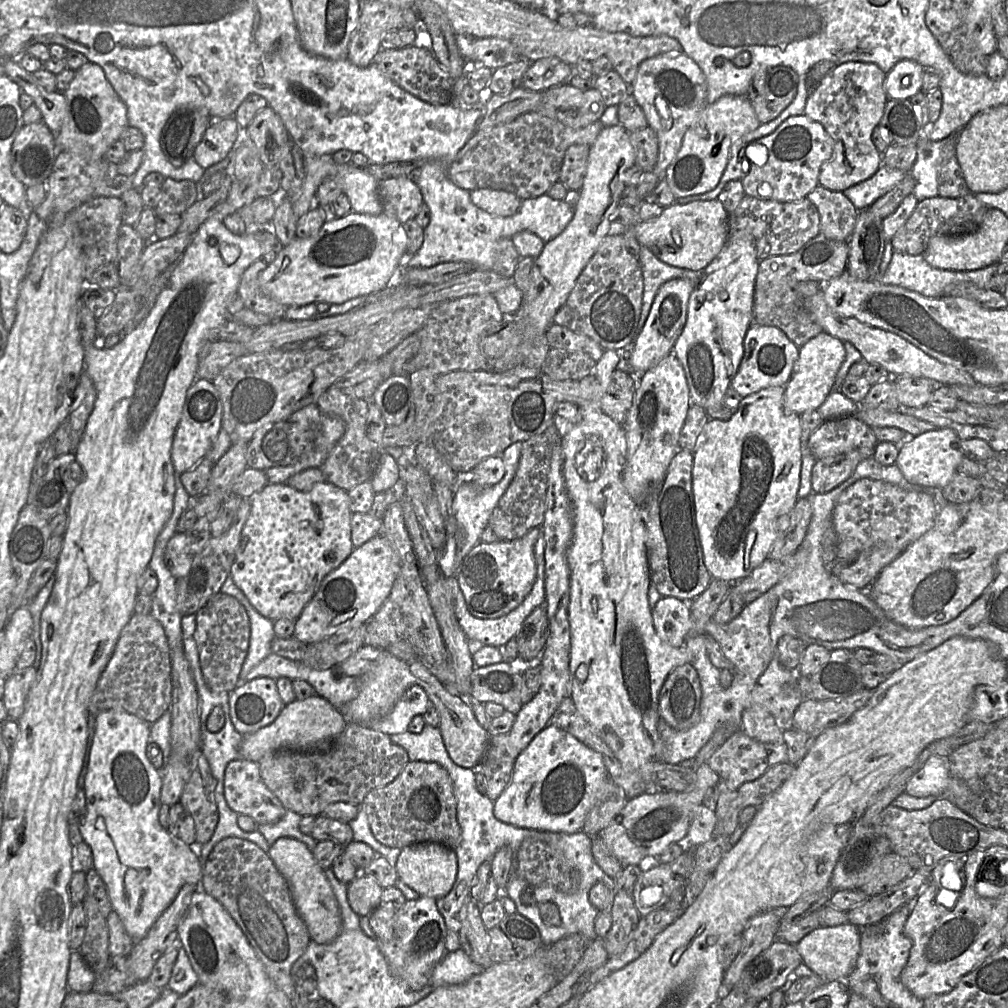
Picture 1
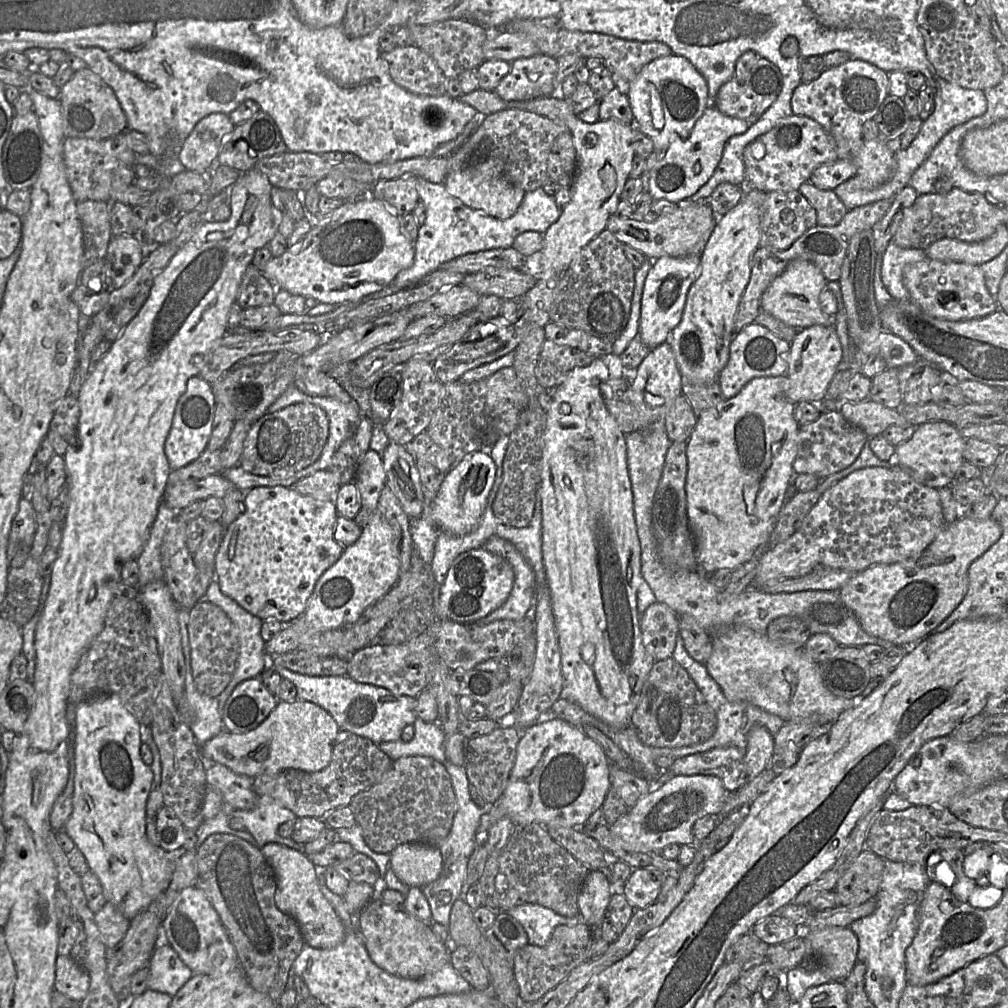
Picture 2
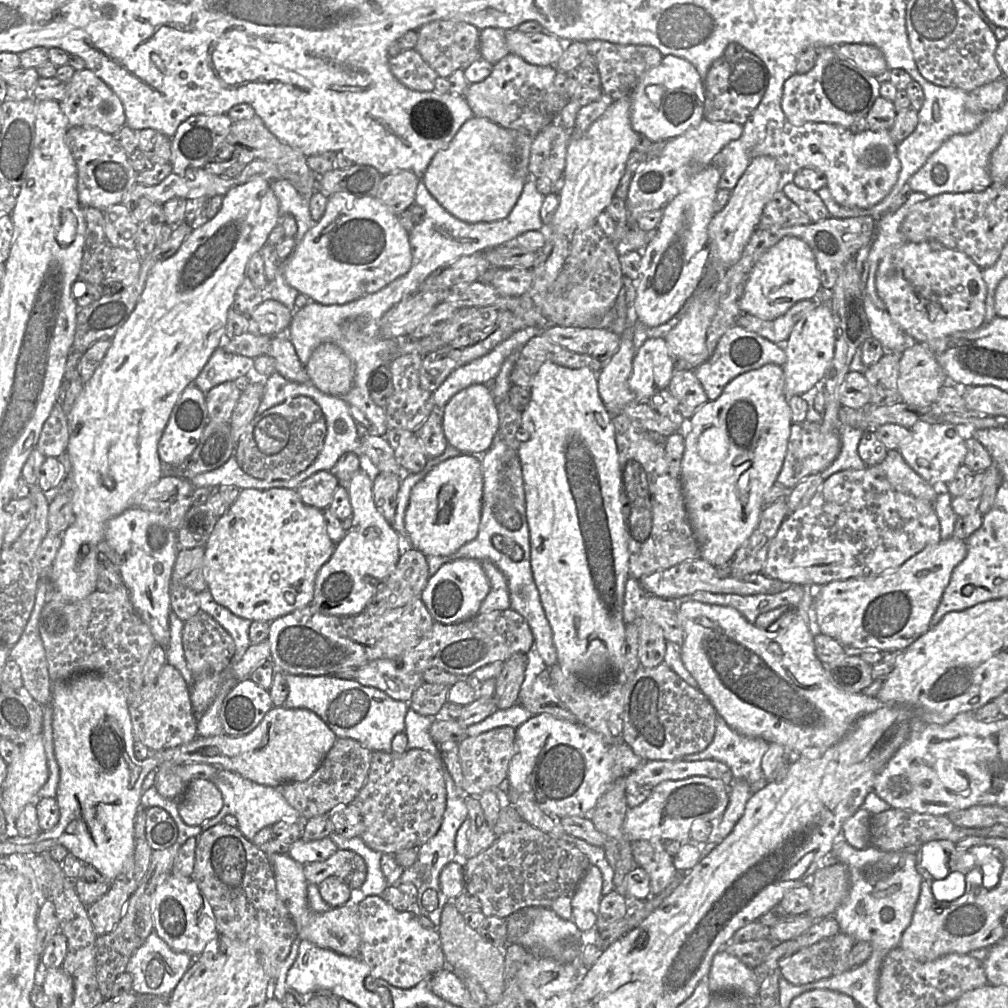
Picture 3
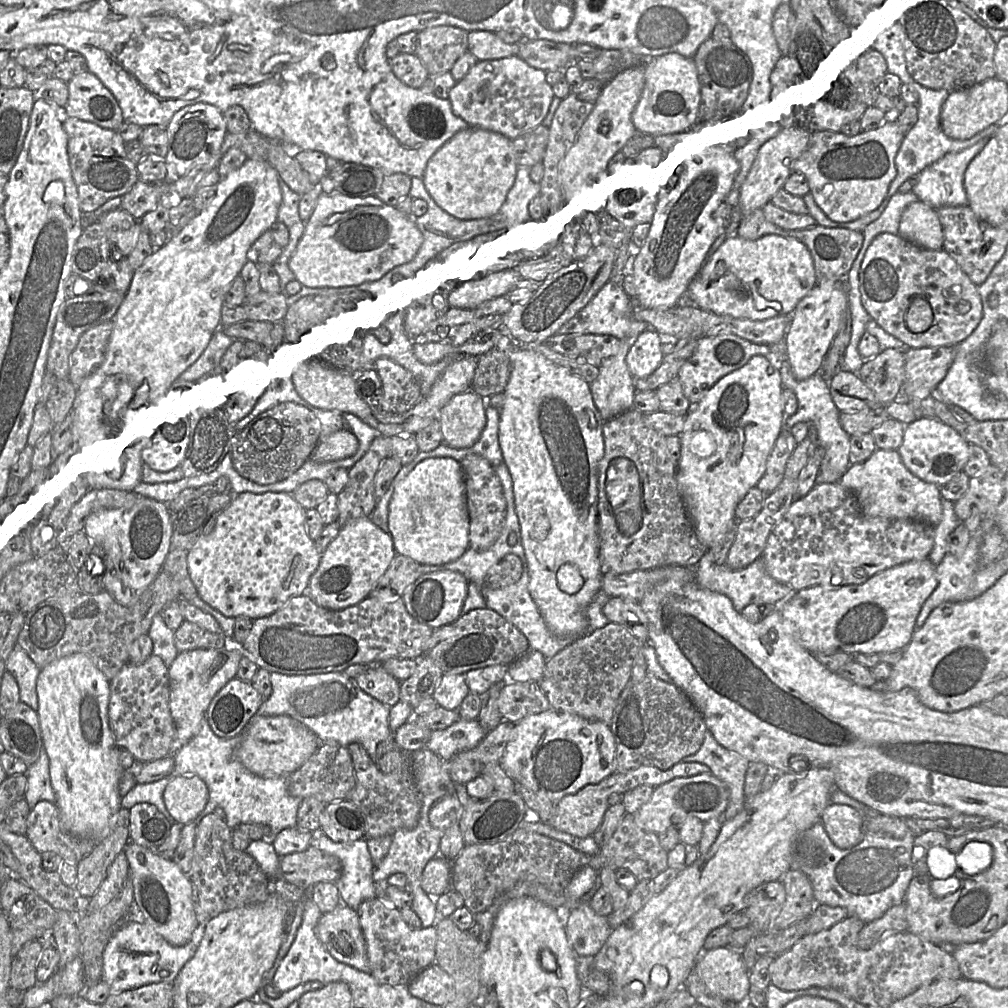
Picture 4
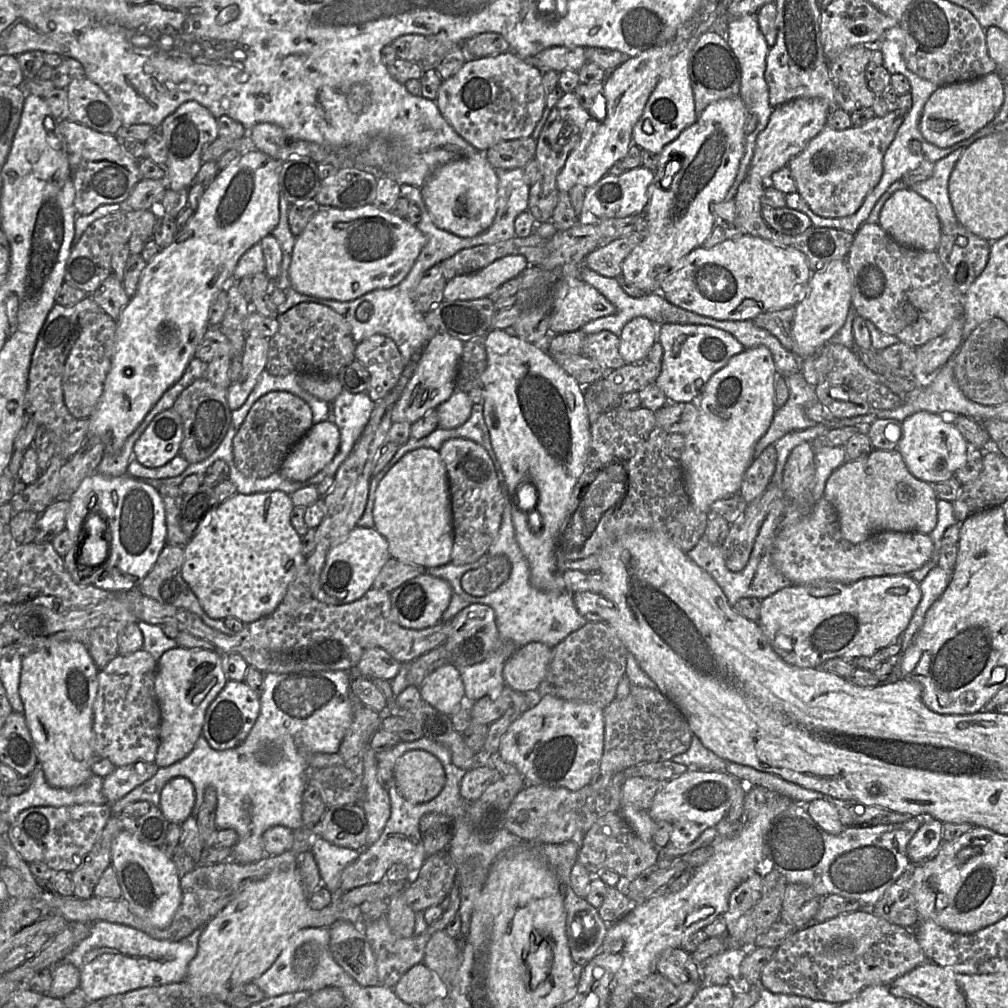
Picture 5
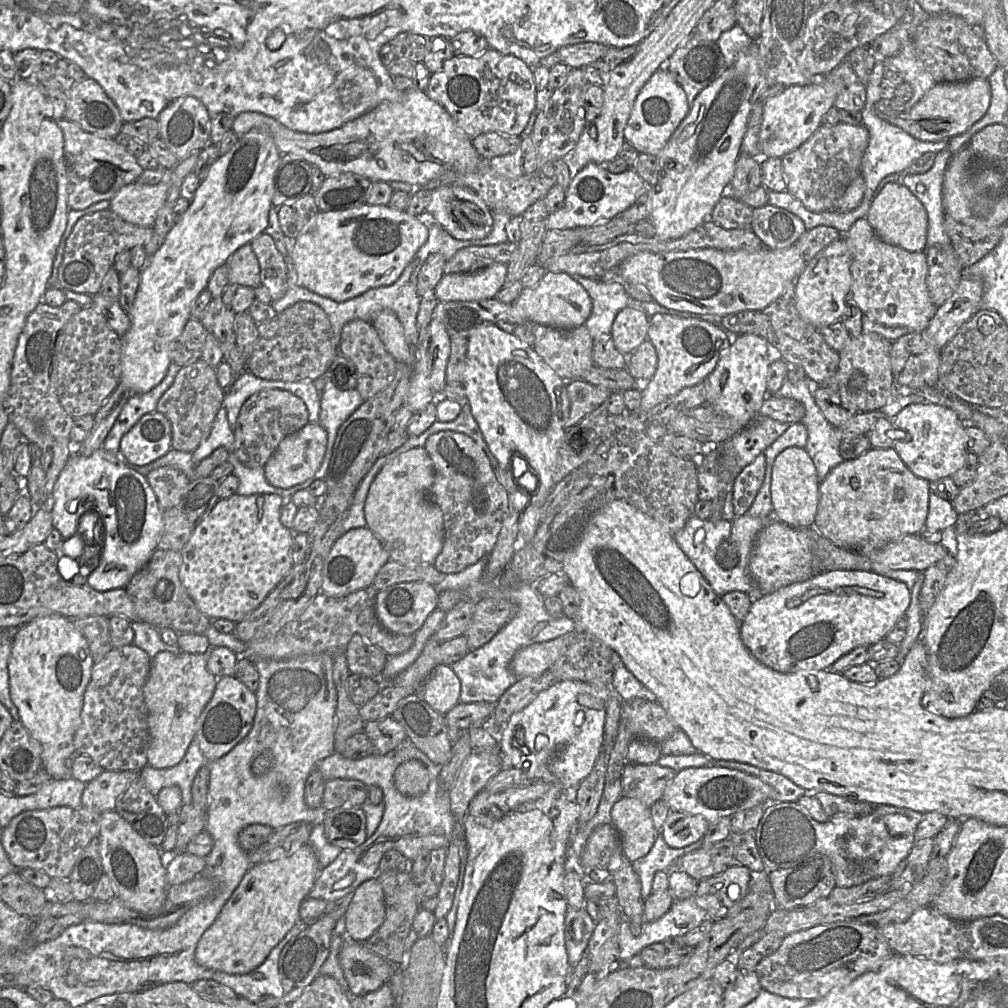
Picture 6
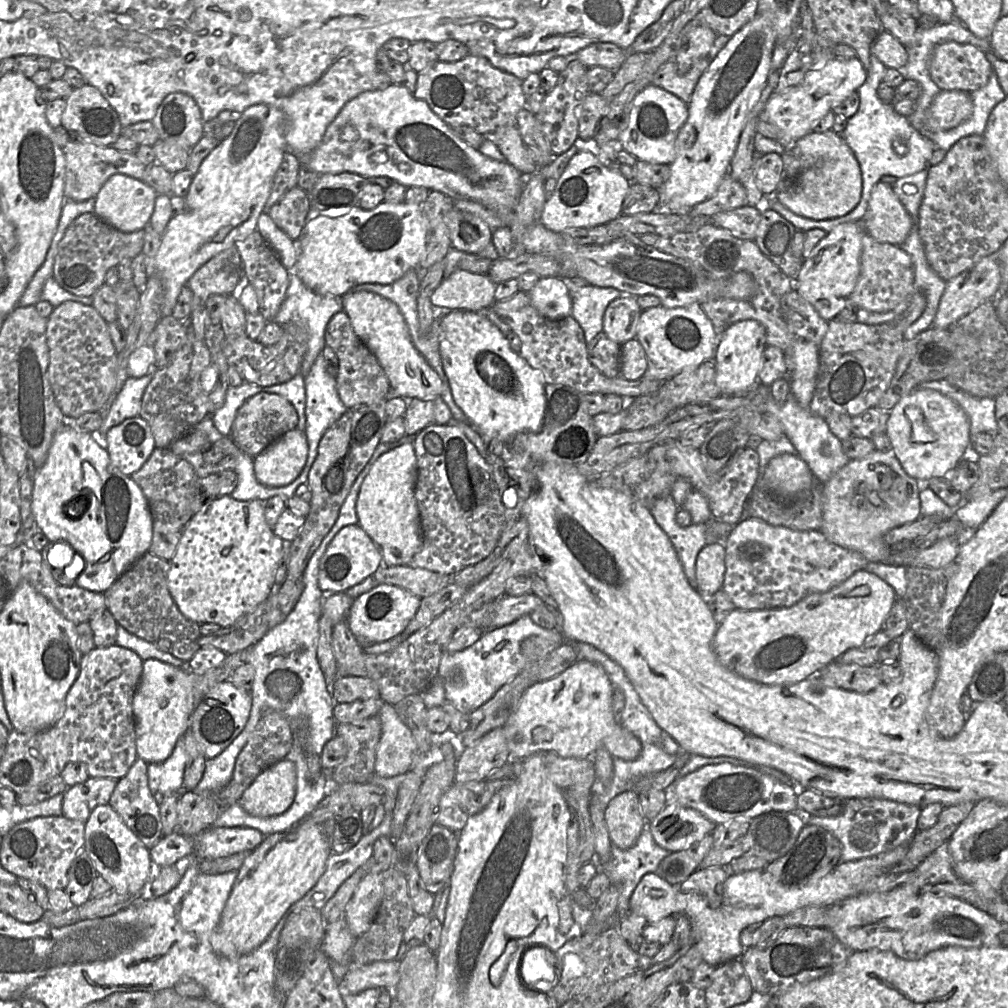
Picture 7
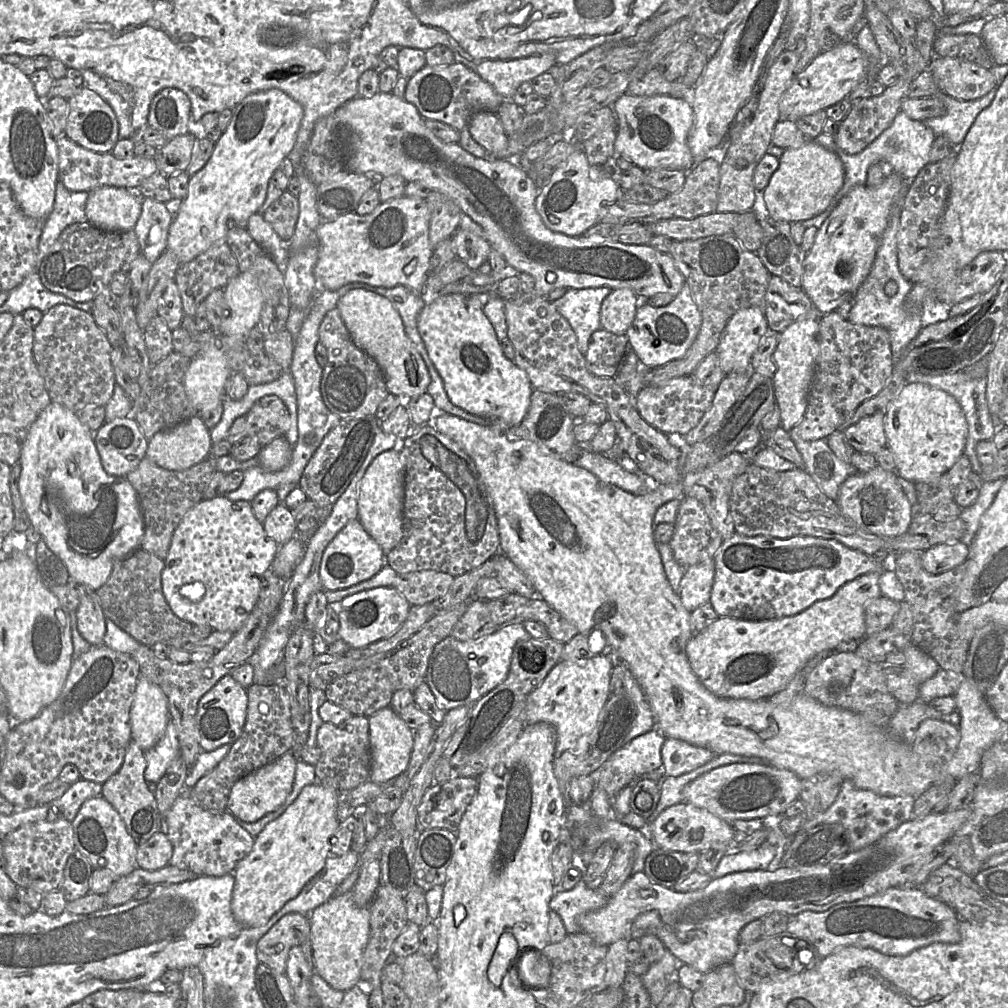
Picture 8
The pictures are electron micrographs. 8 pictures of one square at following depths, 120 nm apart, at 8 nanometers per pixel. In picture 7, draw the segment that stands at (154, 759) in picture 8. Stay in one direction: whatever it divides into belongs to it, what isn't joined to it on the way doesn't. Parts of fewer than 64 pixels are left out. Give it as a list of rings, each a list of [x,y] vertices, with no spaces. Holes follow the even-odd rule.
[[[181,737],[168,759],[164,762],[148,764],[148,785],[152,793],[181,795],[184,789],[186,762],[187,752]]]

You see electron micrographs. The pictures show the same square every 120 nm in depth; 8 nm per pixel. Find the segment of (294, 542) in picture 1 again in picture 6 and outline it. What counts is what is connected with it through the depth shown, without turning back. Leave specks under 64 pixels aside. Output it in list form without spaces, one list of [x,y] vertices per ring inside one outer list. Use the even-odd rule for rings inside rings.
[[[236,493],[227,499],[220,499],[195,526],[181,550],[179,579],[197,608],[210,620],[242,621],[261,605],[292,568],[294,532],[280,521],[283,501],[277,494],[242,496]]]

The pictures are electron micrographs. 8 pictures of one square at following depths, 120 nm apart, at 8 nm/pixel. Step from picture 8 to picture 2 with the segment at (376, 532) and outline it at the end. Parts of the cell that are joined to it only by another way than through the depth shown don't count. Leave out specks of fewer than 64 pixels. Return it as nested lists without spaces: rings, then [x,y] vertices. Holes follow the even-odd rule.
[[[481,449],[467,454],[443,475],[439,491],[431,504],[432,519],[441,532],[464,535],[479,525],[495,481],[496,470],[489,452]]]

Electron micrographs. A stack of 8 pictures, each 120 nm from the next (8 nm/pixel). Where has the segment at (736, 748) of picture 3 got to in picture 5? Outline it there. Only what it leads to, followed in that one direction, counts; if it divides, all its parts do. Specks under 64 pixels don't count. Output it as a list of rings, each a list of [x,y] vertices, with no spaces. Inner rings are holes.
[[[692,737],[689,749],[674,756],[672,762],[683,764],[689,770],[725,771],[726,761],[707,749],[698,737]]]

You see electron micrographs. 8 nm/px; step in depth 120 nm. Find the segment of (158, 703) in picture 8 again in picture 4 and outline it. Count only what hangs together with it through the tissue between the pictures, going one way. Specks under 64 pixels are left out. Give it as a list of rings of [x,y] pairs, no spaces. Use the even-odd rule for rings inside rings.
[[[237,646],[219,649],[195,649],[179,652],[169,666],[170,712],[176,726],[172,754],[178,752],[200,731],[209,705],[229,681],[236,678],[239,662],[244,653]]]

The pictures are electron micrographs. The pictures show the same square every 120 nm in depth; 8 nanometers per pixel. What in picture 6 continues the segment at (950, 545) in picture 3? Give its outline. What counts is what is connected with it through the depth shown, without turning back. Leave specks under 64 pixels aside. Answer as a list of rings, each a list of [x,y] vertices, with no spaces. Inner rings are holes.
[[[831,570],[805,581],[755,597],[744,620],[740,622],[740,636],[762,664],[780,673],[826,670],[841,656],[859,646],[871,646],[885,638],[903,616],[911,602],[911,591],[905,583],[862,570]]]

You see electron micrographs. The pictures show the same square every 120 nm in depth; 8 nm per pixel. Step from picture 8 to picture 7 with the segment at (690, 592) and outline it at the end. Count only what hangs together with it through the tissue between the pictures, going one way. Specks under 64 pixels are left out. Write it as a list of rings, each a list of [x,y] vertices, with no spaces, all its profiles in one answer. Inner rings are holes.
[[[716,542],[704,546],[695,565],[696,590],[707,598],[722,588],[725,574],[725,545]]]

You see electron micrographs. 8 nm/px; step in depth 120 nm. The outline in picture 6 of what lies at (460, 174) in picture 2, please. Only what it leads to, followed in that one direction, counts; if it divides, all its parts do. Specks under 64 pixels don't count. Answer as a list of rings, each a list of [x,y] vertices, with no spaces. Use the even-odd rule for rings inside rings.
[[[444,185],[431,193],[427,213],[451,236],[461,241],[478,241],[493,229],[493,212],[473,191],[453,185]]]

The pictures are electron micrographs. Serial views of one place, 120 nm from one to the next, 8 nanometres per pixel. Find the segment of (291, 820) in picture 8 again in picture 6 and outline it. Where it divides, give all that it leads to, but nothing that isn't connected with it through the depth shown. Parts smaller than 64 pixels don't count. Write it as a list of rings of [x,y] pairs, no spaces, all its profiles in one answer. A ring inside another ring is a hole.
[[[309,843],[278,859],[253,864],[215,922],[201,936],[195,953],[197,962],[207,968],[230,974],[247,974],[255,970],[287,932],[301,921],[300,906],[314,888],[320,870],[316,853]]]

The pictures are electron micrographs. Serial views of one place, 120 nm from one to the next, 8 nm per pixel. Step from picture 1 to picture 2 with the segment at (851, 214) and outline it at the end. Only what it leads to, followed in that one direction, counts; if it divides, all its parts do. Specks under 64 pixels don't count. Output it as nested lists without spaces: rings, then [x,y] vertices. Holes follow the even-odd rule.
[[[810,182],[803,183],[798,190],[814,207],[818,226],[835,226],[848,209],[833,190],[821,190]]]

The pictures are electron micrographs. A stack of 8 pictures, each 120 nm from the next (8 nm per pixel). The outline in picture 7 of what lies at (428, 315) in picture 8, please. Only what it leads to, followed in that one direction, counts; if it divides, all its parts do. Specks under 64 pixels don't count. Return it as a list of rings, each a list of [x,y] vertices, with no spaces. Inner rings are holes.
[[[450,310],[439,318],[440,336],[439,336],[439,353],[442,367],[448,379],[448,384],[452,397],[456,405],[466,415],[467,420],[483,436],[484,441],[488,443],[491,440],[507,441],[518,432],[537,432],[542,425],[545,410],[545,386],[546,382],[543,373],[532,368],[519,353],[513,351],[510,347],[506,336],[481,312],[468,310]]]

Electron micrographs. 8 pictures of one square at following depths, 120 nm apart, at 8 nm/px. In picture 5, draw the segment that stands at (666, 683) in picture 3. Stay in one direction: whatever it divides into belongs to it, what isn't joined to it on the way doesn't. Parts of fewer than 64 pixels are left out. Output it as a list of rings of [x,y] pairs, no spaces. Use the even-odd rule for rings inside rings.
[[[631,685],[628,696],[624,699],[614,699],[604,709],[604,750],[597,773],[589,785],[594,787],[594,794],[604,792],[609,786],[612,777],[625,771],[627,768],[644,762],[662,762],[671,760],[674,756],[686,752],[691,744],[693,733],[680,710],[657,688]]]

